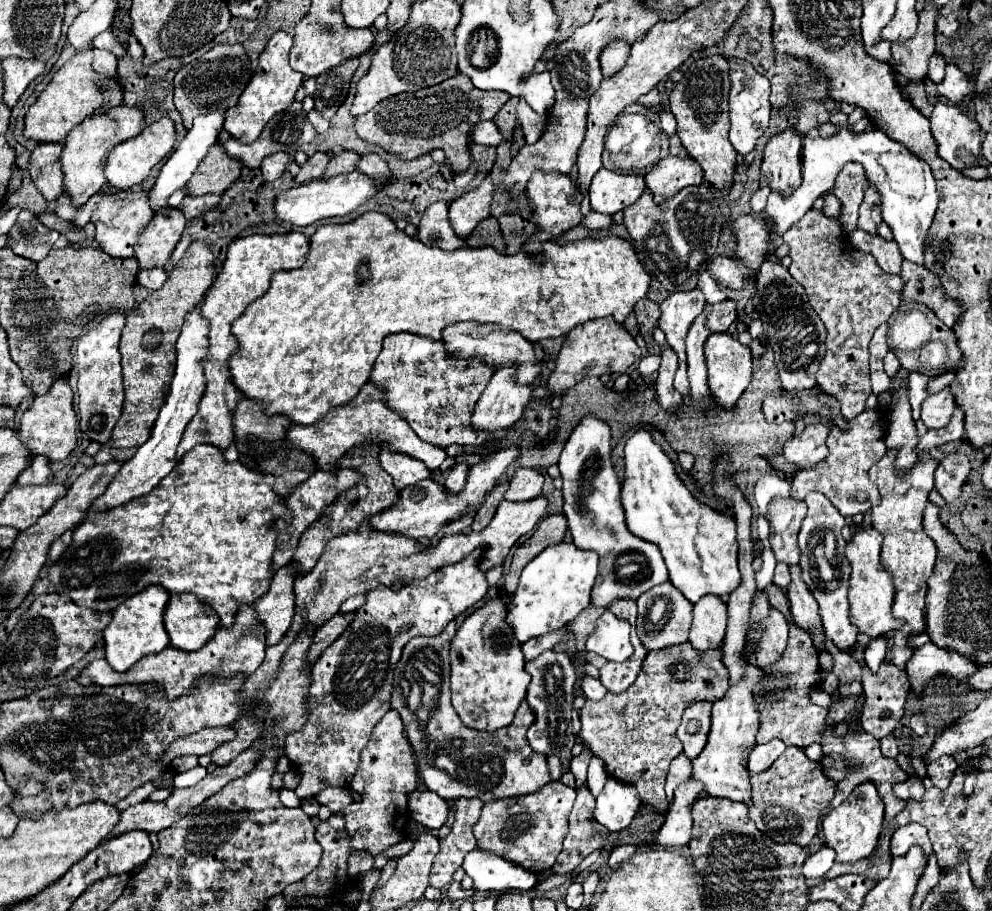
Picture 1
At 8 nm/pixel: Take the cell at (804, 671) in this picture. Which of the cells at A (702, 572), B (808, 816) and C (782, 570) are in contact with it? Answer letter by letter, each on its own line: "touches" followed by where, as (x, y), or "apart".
A: apart
B: touches (795, 745)
C: touches (779, 587)

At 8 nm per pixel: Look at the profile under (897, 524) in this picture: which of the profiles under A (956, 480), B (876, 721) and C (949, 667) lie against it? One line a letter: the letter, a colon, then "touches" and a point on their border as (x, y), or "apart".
A: touches (934, 474)
B: touches (895, 664)
C: touches (910, 659)

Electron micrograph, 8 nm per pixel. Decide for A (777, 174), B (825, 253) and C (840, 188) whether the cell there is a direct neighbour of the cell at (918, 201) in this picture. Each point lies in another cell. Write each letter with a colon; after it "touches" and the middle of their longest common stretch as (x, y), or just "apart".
A: touches (802, 173)
B: touches (796, 223)
C: touches (844, 165)

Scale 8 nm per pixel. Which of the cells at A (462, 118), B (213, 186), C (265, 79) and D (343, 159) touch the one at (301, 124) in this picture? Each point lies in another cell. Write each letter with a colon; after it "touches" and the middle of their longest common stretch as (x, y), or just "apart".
A: apart
B: touches (230, 155)
C: touches (263, 128)
D: apart

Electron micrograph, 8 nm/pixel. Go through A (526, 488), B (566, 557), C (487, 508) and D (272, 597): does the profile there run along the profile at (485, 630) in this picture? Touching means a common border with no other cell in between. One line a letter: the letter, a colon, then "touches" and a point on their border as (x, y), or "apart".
A: apart
B: touches (510, 625)
C: apart
D: apart

